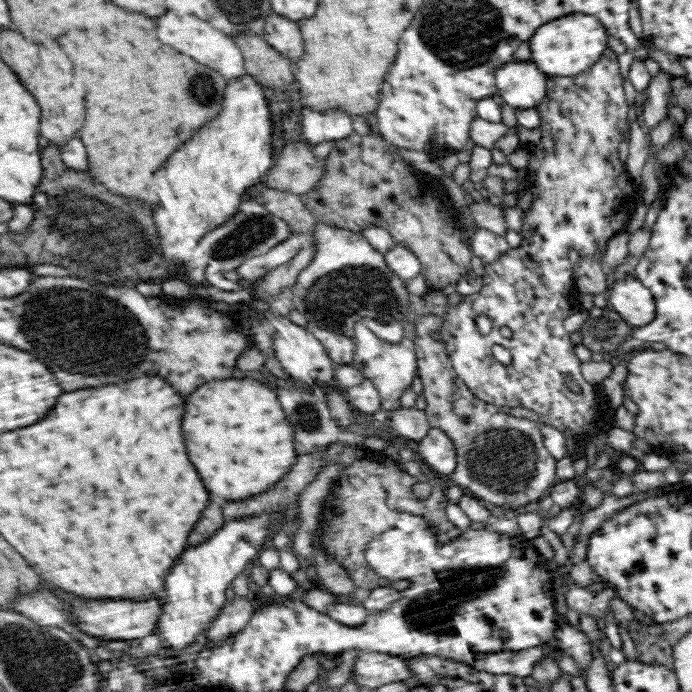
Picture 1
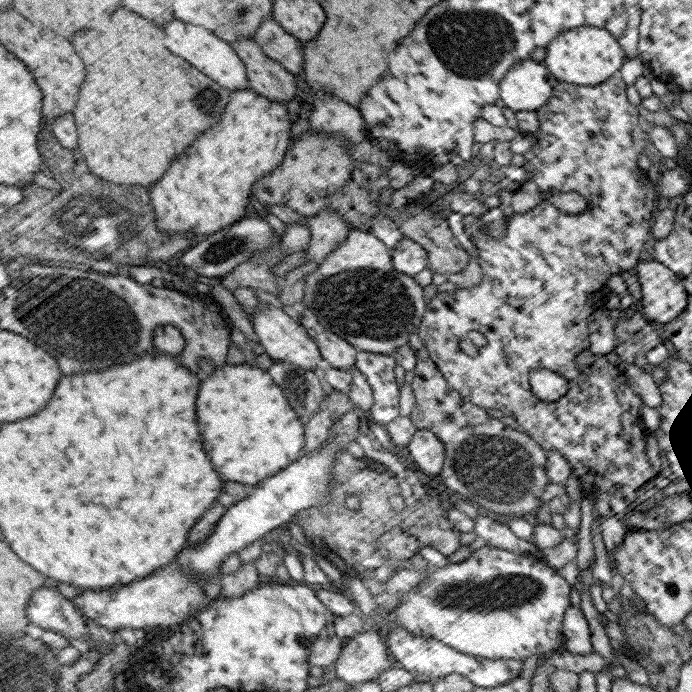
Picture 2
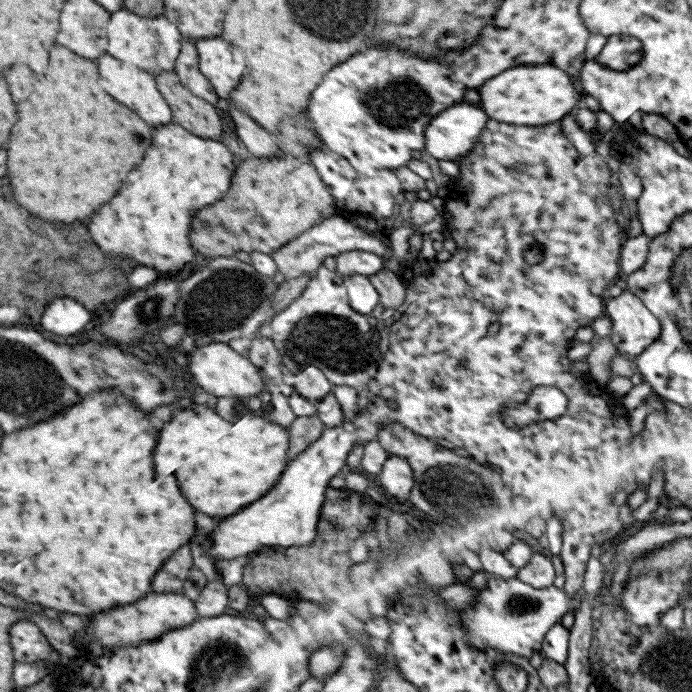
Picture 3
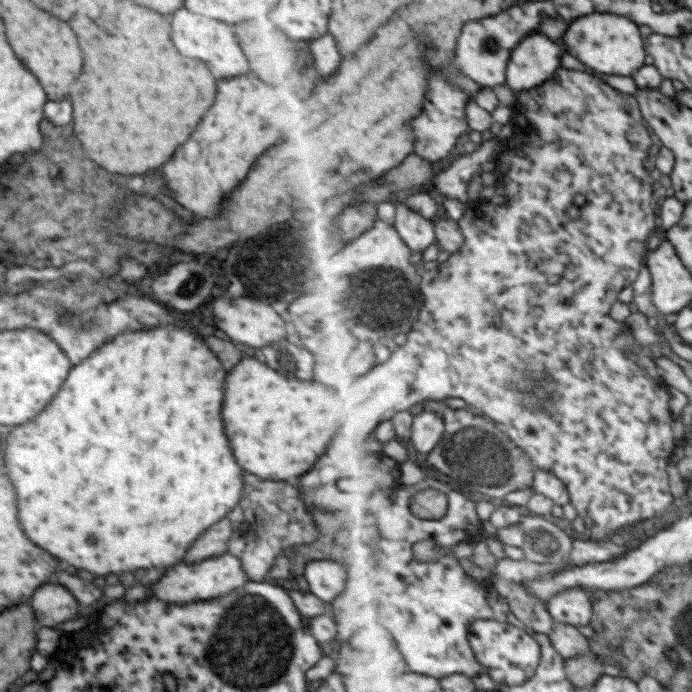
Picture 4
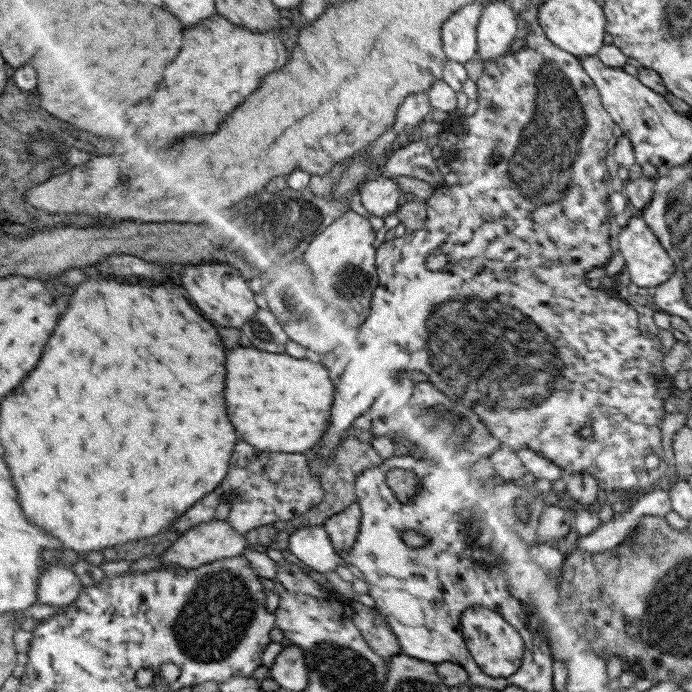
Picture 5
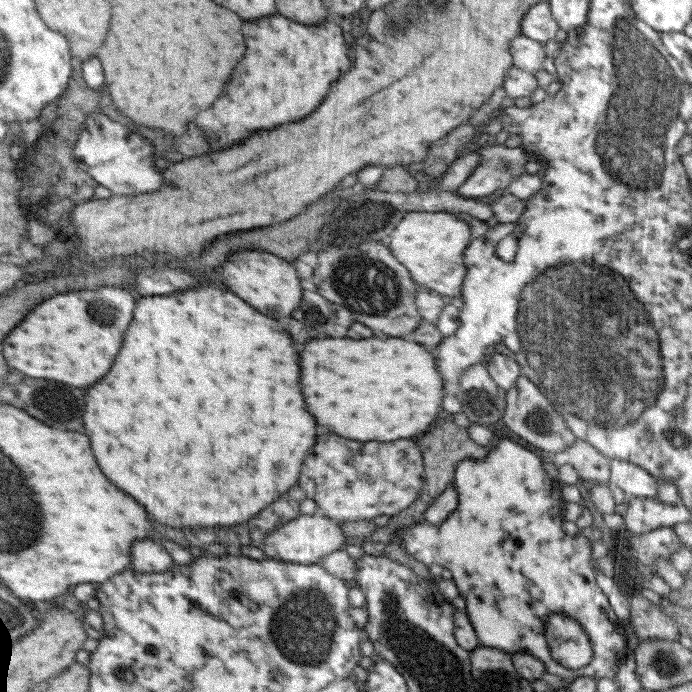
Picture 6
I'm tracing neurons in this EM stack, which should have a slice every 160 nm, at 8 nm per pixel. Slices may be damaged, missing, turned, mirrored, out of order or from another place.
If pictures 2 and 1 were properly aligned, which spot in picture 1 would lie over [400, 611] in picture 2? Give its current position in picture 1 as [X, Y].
[401, 619]

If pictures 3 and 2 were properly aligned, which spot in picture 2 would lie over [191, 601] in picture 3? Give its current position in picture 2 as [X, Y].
[227, 565]

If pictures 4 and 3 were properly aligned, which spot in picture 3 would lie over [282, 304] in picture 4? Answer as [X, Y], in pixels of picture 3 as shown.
[238, 342]

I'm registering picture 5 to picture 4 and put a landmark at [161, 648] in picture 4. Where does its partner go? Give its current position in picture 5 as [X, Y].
[143, 629]

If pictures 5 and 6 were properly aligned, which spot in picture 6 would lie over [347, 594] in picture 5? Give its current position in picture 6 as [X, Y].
[432, 592]

